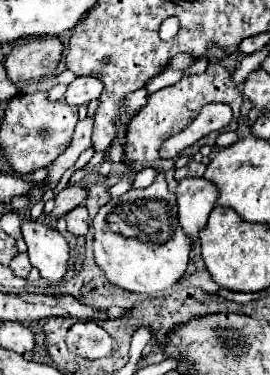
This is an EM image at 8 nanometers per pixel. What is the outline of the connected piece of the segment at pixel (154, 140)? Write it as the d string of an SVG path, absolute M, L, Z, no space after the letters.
M210 63L208 69L200 75L184 75L176 85L160 89L148 97L148 103L130 119L126 125L126 143L124 143L124 163L132 171L142 171L146 167L156 169L158 173L164 173L174 167L173 159L160 159L158 149L160 145L174 133L186 129L200 113L202 105L206 103L228 103L234 111L234 119L230 123L230 129L236 129L242 95L236 89L236 85L230 81L230 73L220 63Z

